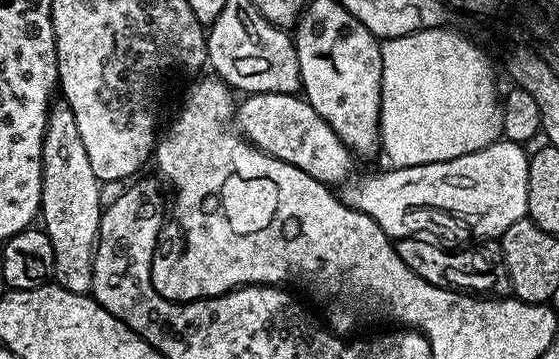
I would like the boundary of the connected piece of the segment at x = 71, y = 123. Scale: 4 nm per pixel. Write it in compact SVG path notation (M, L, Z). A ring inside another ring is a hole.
M63 97L57 98L48 109L46 133L42 141L42 169L40 210L43 230L48 232L50 245L54 245L52 279L62 289L70 289L70 293L89 294L94 277L92 266L96 240L100 238L102 184L98 177L94 177L74 109L70 109Z

